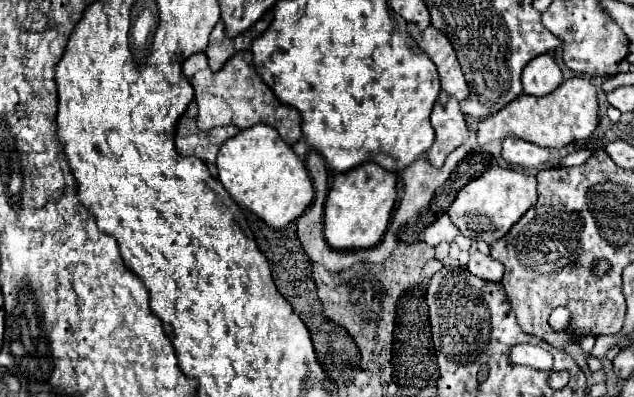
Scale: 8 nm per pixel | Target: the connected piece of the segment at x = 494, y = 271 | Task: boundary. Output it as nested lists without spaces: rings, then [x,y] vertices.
[[[473,251],[467,269],[469,269],[473,275],[479,275],[479,277],[485,279],[485,281],[501,281],[505,267],[503,267],[503,263],[495,261],[493,257],[483,255],[483,253],[479,253],[479,251]]]

